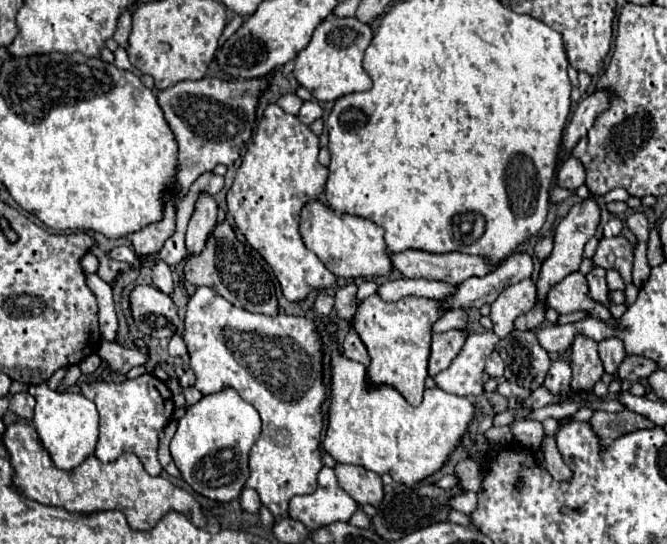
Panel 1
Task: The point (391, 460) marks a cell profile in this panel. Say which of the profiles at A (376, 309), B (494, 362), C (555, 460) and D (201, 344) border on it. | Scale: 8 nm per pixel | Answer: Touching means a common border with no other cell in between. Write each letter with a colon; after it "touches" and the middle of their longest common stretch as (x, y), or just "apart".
A: touches (393, 388)
B: apart
C: apart
D: touches (321, 441)

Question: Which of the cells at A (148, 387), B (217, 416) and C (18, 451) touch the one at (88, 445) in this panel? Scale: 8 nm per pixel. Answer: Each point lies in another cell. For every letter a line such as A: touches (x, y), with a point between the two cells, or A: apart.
A: touches (98, 415)
B: apart
C: touches (50, 455)

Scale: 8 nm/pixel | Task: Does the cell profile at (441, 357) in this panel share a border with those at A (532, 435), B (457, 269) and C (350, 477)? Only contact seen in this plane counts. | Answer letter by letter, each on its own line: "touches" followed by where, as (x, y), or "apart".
A: apart
B: apart
C: apart

